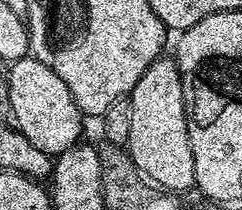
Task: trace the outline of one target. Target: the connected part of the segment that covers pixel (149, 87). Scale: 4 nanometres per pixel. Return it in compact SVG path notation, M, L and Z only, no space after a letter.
M162 58L135 82L127 97L131 114L131 130L127 151L135 166L147 174L158 188L169 193L190 191L196 185L195 158L191 158L191 138L187 134L187 118L183 102L183 82L176 59Z

